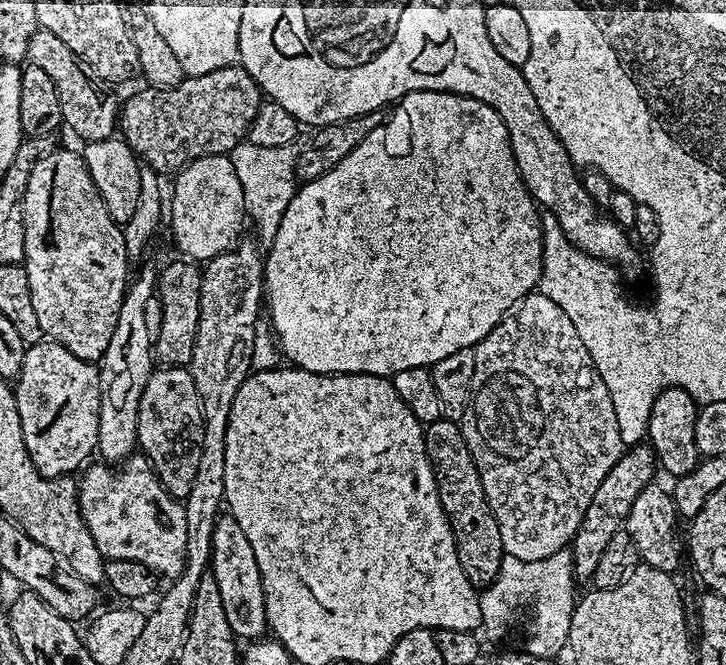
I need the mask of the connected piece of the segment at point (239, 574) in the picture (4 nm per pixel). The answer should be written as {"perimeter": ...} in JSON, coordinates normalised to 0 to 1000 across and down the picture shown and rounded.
{"perimeter":[[[304,773],[298,777],[289,859],[300,875],[307,916],[311,917],[313,934],[317,935],[321,953],[326,959],[337,956],[337,964],[342,965],[362,958],[372,943],[364,910],[355,839],[350,839],[350,821],[344,821],[344,809],[339,809],[336,794],[328,791],[328,785],[318,773]]]}

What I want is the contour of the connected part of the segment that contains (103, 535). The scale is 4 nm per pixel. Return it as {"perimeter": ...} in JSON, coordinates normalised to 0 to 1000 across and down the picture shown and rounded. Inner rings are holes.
{"perimeter":[[[197,684],[178,686],[167,704],[167,710],[127,704],[107,728],[113,776],[138,835],[145,844],[196,845],[220,869],[248,866],[256,845],[252,756],[230,740]]]}

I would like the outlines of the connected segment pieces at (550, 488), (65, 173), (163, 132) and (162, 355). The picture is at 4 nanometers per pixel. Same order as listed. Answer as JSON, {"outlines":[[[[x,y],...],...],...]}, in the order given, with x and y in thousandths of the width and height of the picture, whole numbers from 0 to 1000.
{"outlines":[[[[742,436],[718,448],[691,477],[686,490],[680,490],[680,496],[675,496],[675,502],[669,502],[669,508],[661,511],[654,526],[653,574],[647,605],[642,623],[631,636],[642,659],[642,671],[647,671],[653,701],[658,701],[669,755],[686,785],[686,803],[691,803],[691,821],[698,835],[719,839],[723,845],[758,839],[758,833],[778,829],[787,820],[791,803],[807,773],[807,761],[813,761],[813,749],[818,749],[818,737],[829,731],[829,719],[840,713],[846,695],[851,695],[851,689],[862,677],[862,669],[857,665],[857,653],[851,653],[851,623],[846,623],[846,605],[840,605],[840,586],[835,586],[835,574],[829,574],[829,562],[824,562],[807,520],[802,520],[802,508],[796,508],[796,496],[791,496],[791,484],[780,478],[774,460],[758,454],[758,448],[748,445]]],[[[109,227],[66,229],[51,239],[50,248],[41,256],[41,274],[36,274],[33,338],[36,340],[36,376],[33,377],[32,398],[36,406],[36,418],[41,418],[41,448],[47,453],[47,468],[52,472],[52,490],[58,490],[65,510],[76,511],[77,516],[91,520],[91,526],[96,526],[96,532],[123,544],[136,544],[146,532],[146,520],[152,520],[152,502],[157,502],[157,490],[163,484],[171,441],[176,438],[179,386],[171,362],[171,344],[157,334],[157,328],[152,328],[152,316],[146,316],[146,304],[140,304],[140,292],[135,286],[135,280],[129,280],[129,268],[124,268],[124,256]]],[[[321,99],[317,102],[307,102],[306,105],[289,105],[289,111],[273,111],[271,114],[255,114],[253,122],[245,129],[238,132],[212,132],[208,129],[198,129],[194,138],[187,138],[175,152],[169,152],[168,161],[165,164],[165,179],[163,182],[164,197],[168,200],[168,209],[171,209],[175,217],[187,227],[189,236],[202,251],[209,253],[216,259],[216,262],[227,262],[226,259],[233,259],[233,262],[241,262],[262,245],[267,239],[278,238],[287,233],[309,233],[313,235],[322,224],[337,215],[340,202],[346,195],[346,186],[351,180],[351,174],[357,168],[358,158],[361,155],[361,140],[355,123],[350,123],[347,113],[337,105],[335,99]]],[[[242,388],[238,397],[231,397],[218,409],[218,498],[212,505],[212,535],[226,550],[253,550],[263,543],[273,478],[275,472],[275,414],[278,403],[274,395],[260,394],[253,388]]]]}

